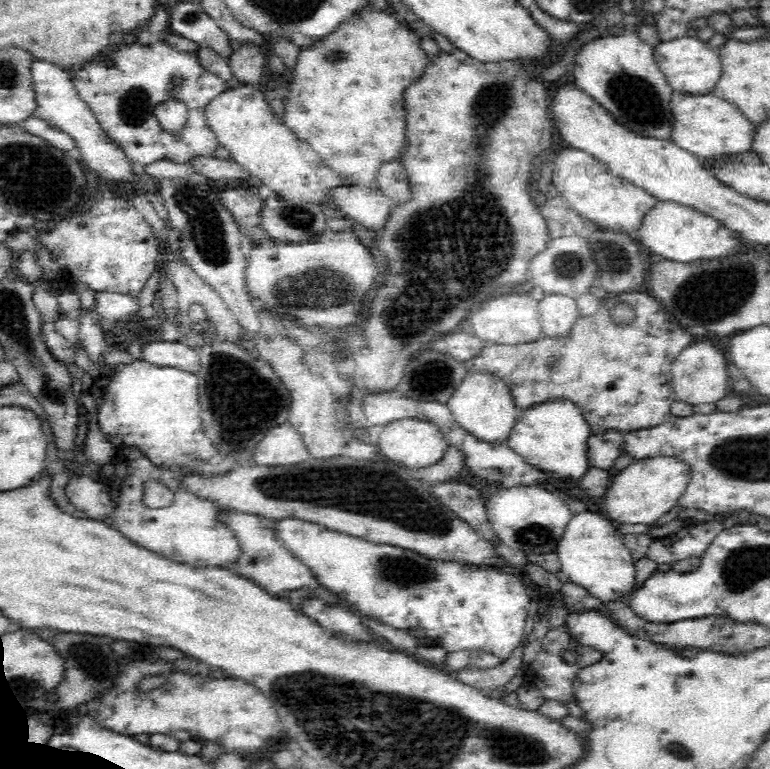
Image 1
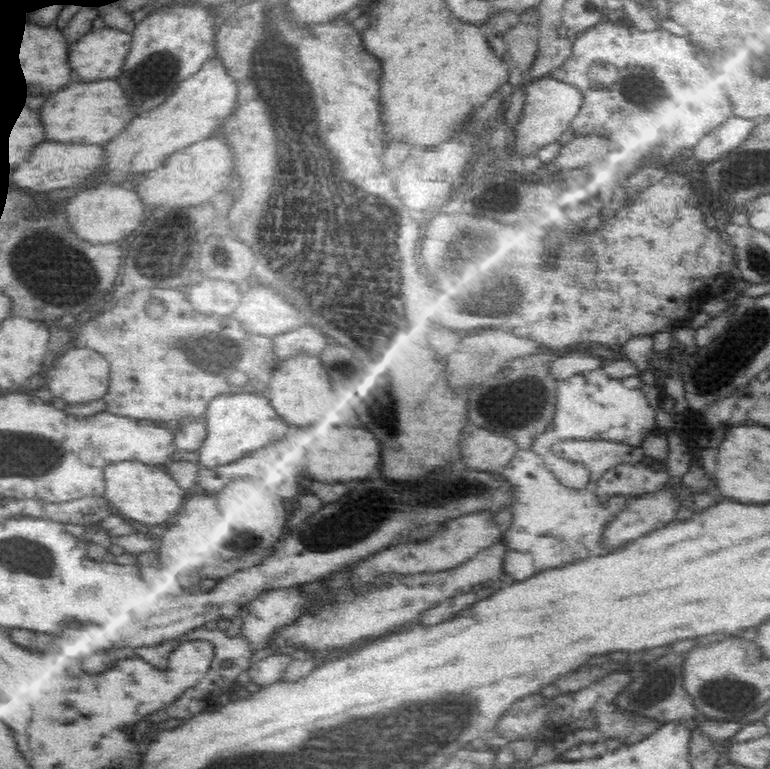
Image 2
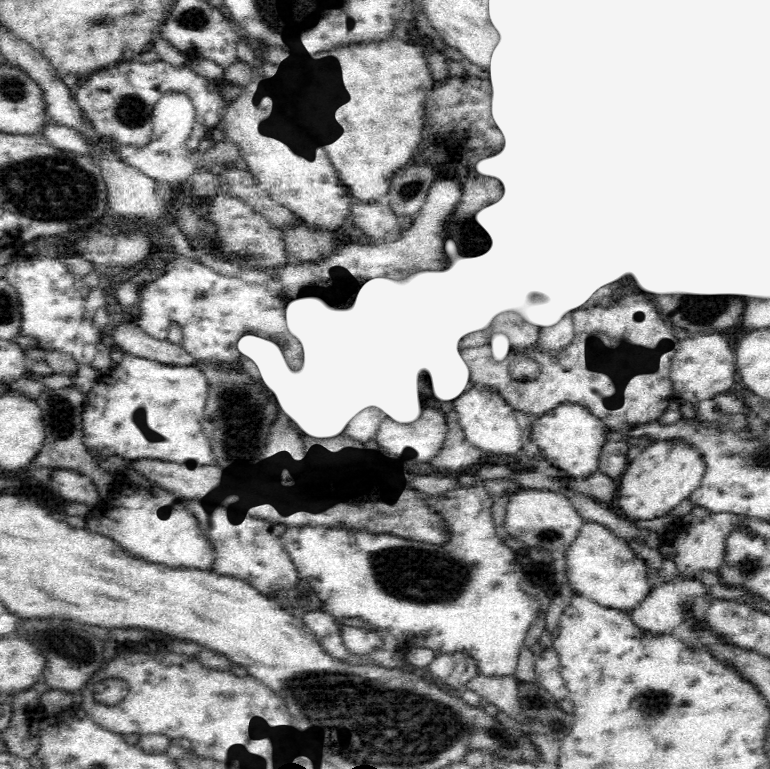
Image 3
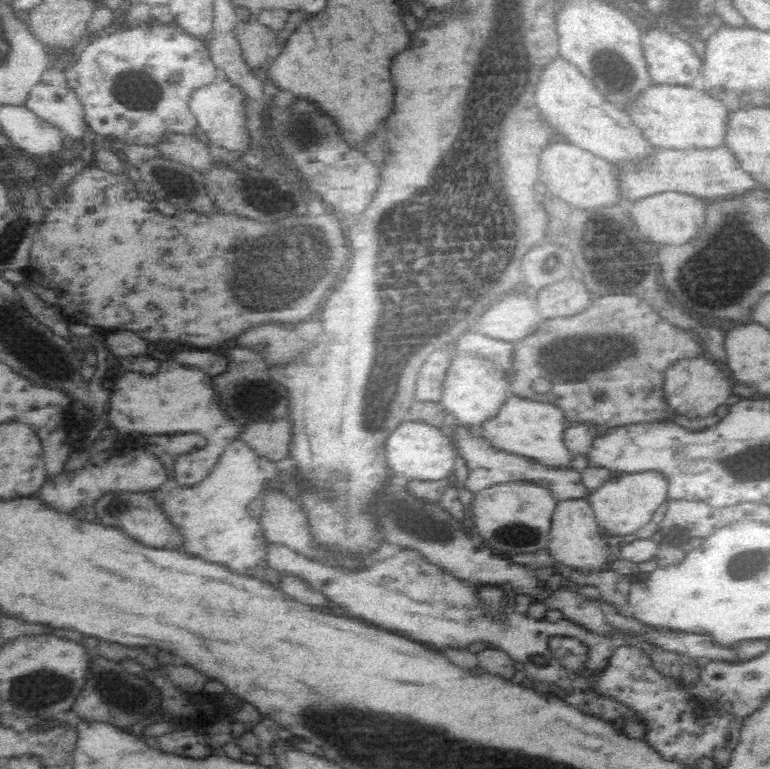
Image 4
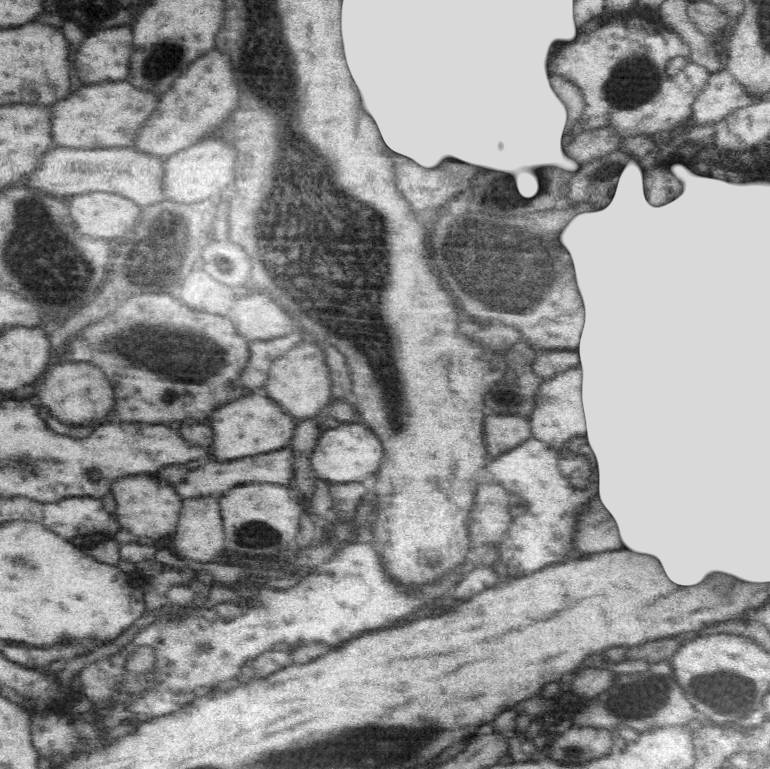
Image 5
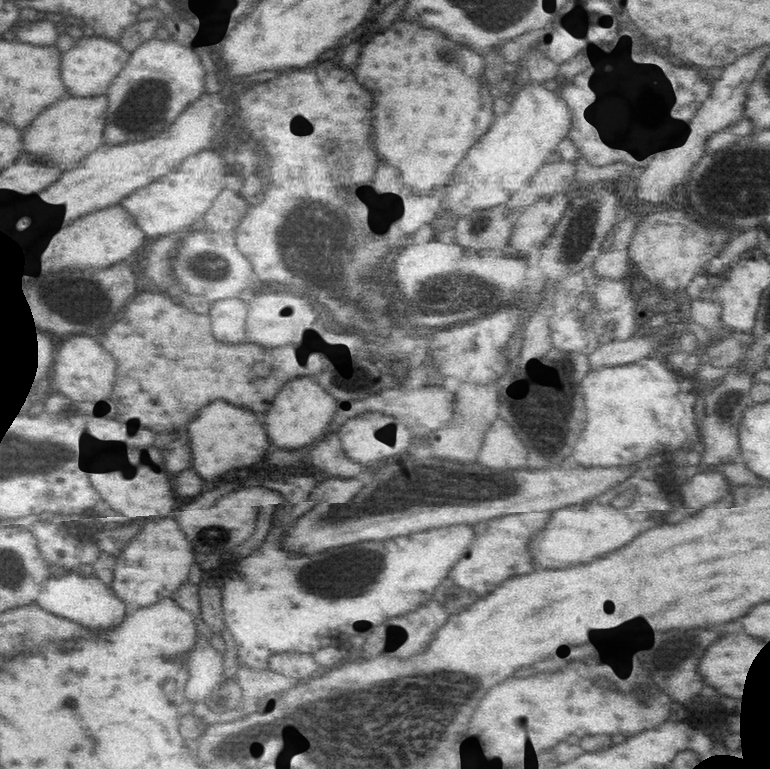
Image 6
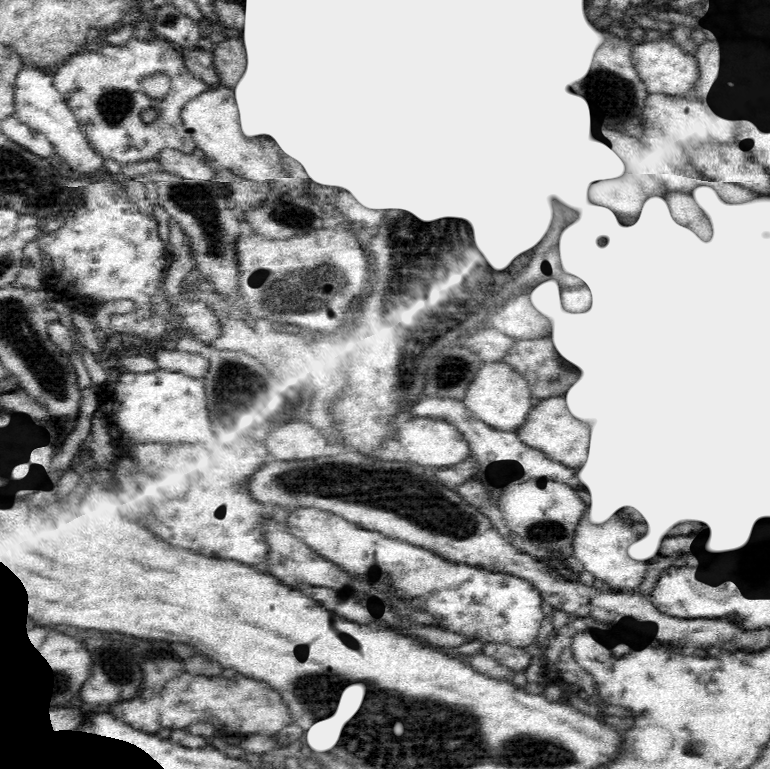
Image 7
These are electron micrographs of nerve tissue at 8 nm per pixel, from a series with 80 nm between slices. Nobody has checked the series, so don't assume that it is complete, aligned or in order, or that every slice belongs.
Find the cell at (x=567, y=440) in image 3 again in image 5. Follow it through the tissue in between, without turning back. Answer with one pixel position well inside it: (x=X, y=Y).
(x=252, y=426)

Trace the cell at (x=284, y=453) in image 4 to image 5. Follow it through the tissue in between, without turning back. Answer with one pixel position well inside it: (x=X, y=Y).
(x=501, y=432)

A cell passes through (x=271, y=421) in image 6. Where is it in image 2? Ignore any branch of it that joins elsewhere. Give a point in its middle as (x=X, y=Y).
(x=299, y=390)

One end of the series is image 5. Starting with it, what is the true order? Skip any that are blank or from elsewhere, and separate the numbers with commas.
5, 4, 2, 7, 1, 6, 3

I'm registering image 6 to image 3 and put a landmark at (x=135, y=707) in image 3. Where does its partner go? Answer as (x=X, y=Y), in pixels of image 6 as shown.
(x=619, y=707)

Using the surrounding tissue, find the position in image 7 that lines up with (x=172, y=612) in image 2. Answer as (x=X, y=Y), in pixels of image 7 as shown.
(x=608, y=603)

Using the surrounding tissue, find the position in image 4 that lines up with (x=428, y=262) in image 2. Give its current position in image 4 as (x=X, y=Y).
(x=349, y=268)

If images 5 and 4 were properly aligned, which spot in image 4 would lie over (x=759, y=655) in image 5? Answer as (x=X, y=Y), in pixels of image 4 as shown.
(x=10, y=655)

